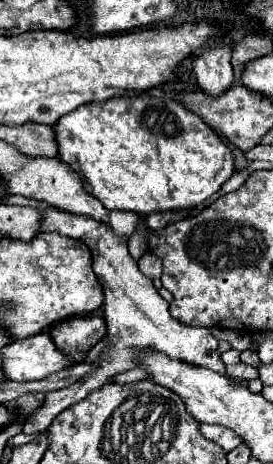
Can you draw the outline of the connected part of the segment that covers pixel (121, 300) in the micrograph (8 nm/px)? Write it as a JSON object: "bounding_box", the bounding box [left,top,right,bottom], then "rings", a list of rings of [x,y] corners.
{"bounding_box":[23,207,225,435],"rings":[[[55,207],[39,209],[39,213],[41,213],[39,231],[59,231],[61,235],[79,239],[89,247],[89,251],[93,255],[95,275],[101,281],[103,291],[105,291],[103,315],[105,315],[111,347],[107,349],[103,359],[97,361],[99,369],[95,373],[85,375],[83,379],[79,379],[77,383],[73,383],[69,387],[47,393],[45,403],[31,417],[27,417],[27,421],[23,425],[25,435],[37,433],[37,431],[43,433],[63,409],[67,409],[67,407],[75,405],[77,401],[81,401],[83,397],[87,397],[89,391],[95,391],[101,385],[109,383],[113,375],[133,369],[135,367],[135,353],[131,349],[157,349],[157,351],[163,351],[165,355],[171,355],[171,359],[179,359],[185,363],[193,363],[199,367],[207,367],[207,369],[225,373],[225,365],[223,365],[219,351],[217,351],[219,341],[209,333],[207,327],[189,327],[189,325],[175,321],[169,315],[167,301],[155,291],[151,279],[147,279],[139,271],[137,263],[131,259],[131,255],[127,251],[127,241],[123,237],[115,237],[111,233],[111,229],[103,223],[97,223],[89,217],[71,215],[71,213],[59,211]]]}

